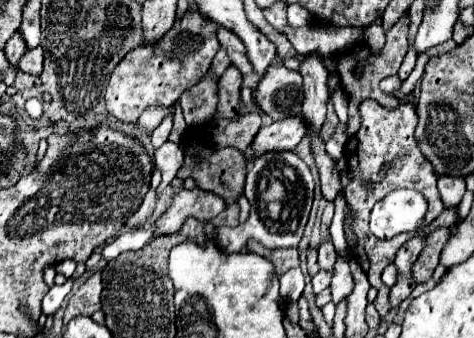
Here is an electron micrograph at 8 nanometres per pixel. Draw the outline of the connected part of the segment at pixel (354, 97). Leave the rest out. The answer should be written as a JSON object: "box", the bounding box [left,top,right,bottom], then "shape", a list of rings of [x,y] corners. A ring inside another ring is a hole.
{"box":[338,16,408,136],"shape":[[[402,16],[402,20],[398,24],[394,24],[394,28],[390,28],[390,32],[386,34],[386,46],[382,50],[382,54],[374,54],[366,44],[360,44],[356,46],[356,50],[352,54],[344,54],[340,60],[338,60],[338,74],[340,74],[340,82],[342,82],[342,88],[344,92],[348,94],[350,98],[350,104],[348,104],[348,136],[354,136],[360,128],[360,122],[358,122],[358,108],[364,100],[376,100],[380,106],[384,108],[398,108],[402,102],[396,100],[394,96],[386,96],[384,92],[380,92],[378,84],[382,78],[386,76],[392,76],[392,74],[398,74],[398,68],[406,56],[406,50],[408,50],[408,16]]]}

